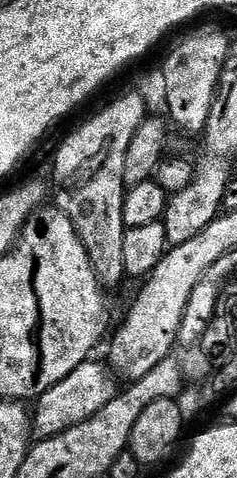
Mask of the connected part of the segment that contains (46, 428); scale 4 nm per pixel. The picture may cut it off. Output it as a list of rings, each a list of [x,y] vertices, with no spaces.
[[[97,359],[85,361],[78,369],[71,371],[67,379],[55,383],[44,395],[36,398],[37,413],[35,409],[35,416],[32,418],[33,433],[41,439],[54,437],[91,419],[96,413],[103,411],[103,407],[107,407],[107,403],[111,403],[111,399],[117,396],[119,384],[117,385],[116,380],[118,381],[118,378],[111,372],[108,364],[100,365]]]

